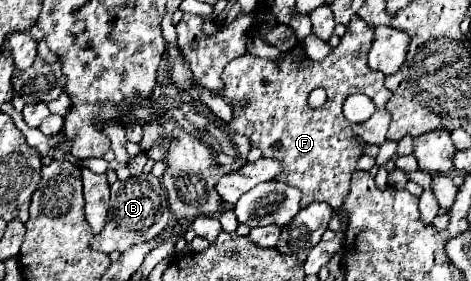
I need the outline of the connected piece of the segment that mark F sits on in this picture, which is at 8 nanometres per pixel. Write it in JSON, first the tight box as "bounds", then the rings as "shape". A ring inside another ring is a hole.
{"bounds":[216,17,392,210],"shape":[[[356,17],[347,26],[340,44],[320,62],[310,58],[294,60],[290,52],[280,54],[278,64],[274,58],[244,54],[232,60],[222,72],[224,88],[216,94],[232,108],[232,130],[260,148],[264,158],[282,162],[282,172],[276,180],[302,192],[302,208],[312,202],[326,202],[332,210],[340,210],[342,200],[348,196],[350,176],[356,170],[358,158],[364,154],[364,146],[356,144],[356,140],[364,144],[382,144],[386,140],[390,124],[386,102],[392,98],[392,92],[384,86],[384,74],[368,70],[367,56],[373,32],[374,27]],[[314,88],[324,88],[328,94],[322,108],[308,106],[308,94]],[[356,92],[370,96],[378,110],[362,124],[352,124],[342,114],[344,100]],[[240,102],[244,102],[244,106],[240,106]]]}

